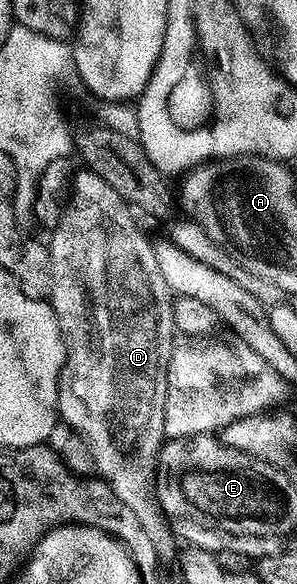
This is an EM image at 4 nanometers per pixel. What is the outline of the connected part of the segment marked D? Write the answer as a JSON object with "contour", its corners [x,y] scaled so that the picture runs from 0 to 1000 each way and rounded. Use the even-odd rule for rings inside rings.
{"contour":[[[286,288],[266,293],[246,300],[229,344],[172,399],[182,402],[162,408],[175,452],[175,493],[162,515],[189,534],[222,591],[222,615],[195,644],[195,705],[205,721],[283,752],[316,784],[313,803],[391,842],[391,849],[458,877],[458,890],[471,890],[485,911],[512,923],[535,957],[549,964],[582,964],[606,930],[586,920],[522,837],[532,776],[545,772],[559,750],[552,692],[566,627],[593,591],[582,534],[559,517],[545,519],[552,485],[532,471],[519,421],[465,396],[424,341],[323,295]]]}

